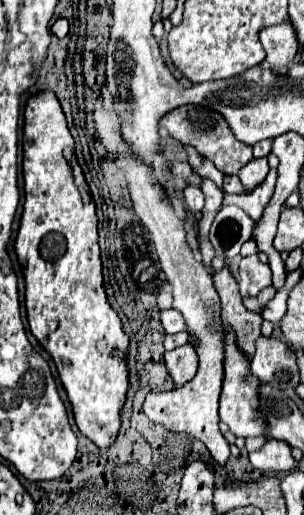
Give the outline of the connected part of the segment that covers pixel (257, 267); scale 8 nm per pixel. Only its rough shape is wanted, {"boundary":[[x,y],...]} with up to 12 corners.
{"boundary":[[257,255],[241,259],[239,289],[253,297],[273,285],[267,263]]}

